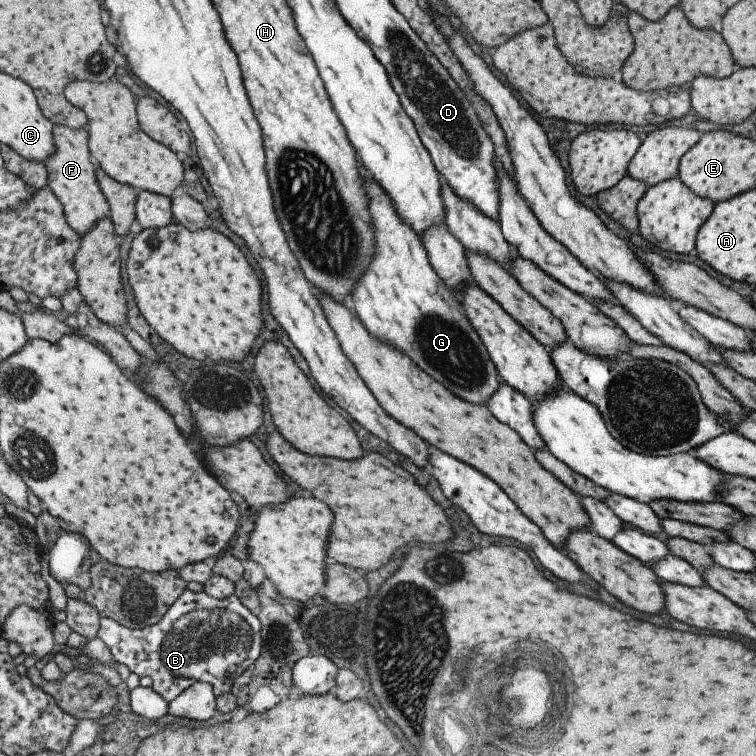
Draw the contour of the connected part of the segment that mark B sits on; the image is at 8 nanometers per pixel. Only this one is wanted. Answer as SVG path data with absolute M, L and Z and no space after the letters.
M186 588L155 624L140 629L128 629L110 618L100 617L96 637L107 646L113 661L127 666L129 672L133 672L139 678L141 676L151 678L152 691L167 702L173 700L195 681L210 684L215 698L229 693L233 680L243 670L253 665L261 650L259 619L243 606L234 594L216 599L203 590L192 592Z

